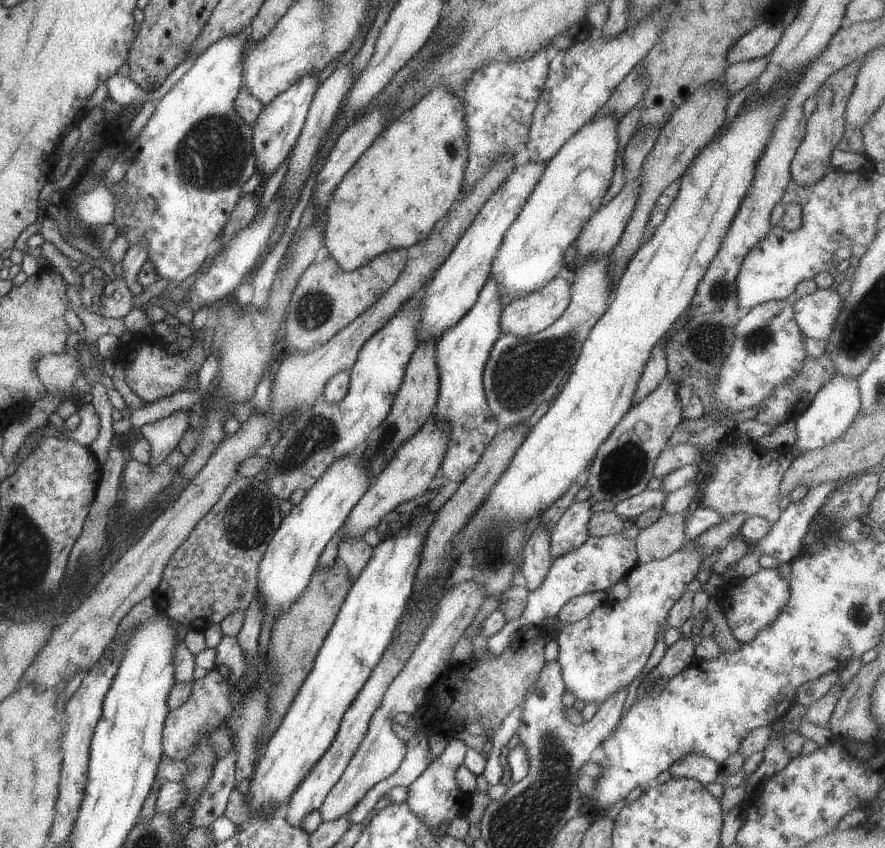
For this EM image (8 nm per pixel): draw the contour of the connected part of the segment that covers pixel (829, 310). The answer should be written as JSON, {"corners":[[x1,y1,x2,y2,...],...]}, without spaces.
{"corners":[[820,288,793,302,795,319,803,336,821,344,826,342,832,334,843,302,835,290]]}

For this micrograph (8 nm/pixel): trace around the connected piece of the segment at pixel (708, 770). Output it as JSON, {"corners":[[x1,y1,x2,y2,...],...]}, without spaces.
{"corners":[[692,753,679,758,667,769,674,778,695,778,702,786,706,787,710,782,717,780,720,768,721,765,710,757]]}

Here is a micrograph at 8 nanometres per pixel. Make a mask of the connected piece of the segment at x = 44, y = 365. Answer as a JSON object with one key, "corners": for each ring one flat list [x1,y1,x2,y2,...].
{"corners":[[50,353,40,357,35,364,38,376,48,393,64,396,63,400,73,398,72,384,80,374,80,364,75,353]]}

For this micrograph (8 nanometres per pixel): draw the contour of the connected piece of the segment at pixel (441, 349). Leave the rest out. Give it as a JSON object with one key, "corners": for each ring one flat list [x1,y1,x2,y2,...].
{"corners":[[490,277,480,290,474,306,437,340,435,355,440,386,438,402,433,412,437,419,449,426,447,453,438,473,441,481,461,483,499,431,499,422,495,414,492,414,484,392,483,372,492,346,502,334,502,311,499,303,499,282]]}

